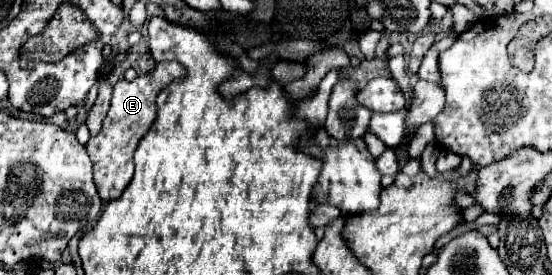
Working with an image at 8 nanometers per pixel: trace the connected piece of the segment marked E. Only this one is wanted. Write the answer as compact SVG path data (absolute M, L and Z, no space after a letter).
M174 63L158 65L158 69L154 69L154 73L138 75L134 81L122 79L114 85L112 105L104 119L102 131L98 135L90 137L90 141L86 143L88 157L94 163L94 183L96 183L96 189L98 189L98 195L102 197L102 201L118 199L124 193L124 189L128 187L128 183L132 181L134 149L136 149L138 141L146 135L146 129L150 129L150 125L154 123L156 95L158 95L158 89L162 87L162 81L166 81L166 77L174 77L174 73L182 73L182 69L178 69L178 65L174 65Z

